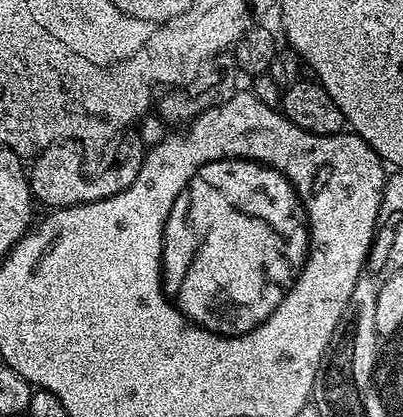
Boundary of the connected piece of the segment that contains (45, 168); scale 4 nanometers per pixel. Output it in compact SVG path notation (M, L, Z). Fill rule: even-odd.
M126 134L117 141L116 151L113 153L114 165L110 168L110 176L114 179L114 186L106 184L102 176L85 176L82 173L82 156L84 149L78 142L63 142L50 144L33 157L28 168L30 194L39 205L47 204L47 209L71 208L77 204L87 204L102 200L105 196L113 196L115 192L128 190L132 182L136 182L136 174L140 174L140 166L144 166L147 148L142 145L136 134ZM118 148L118 153L117 152Z

